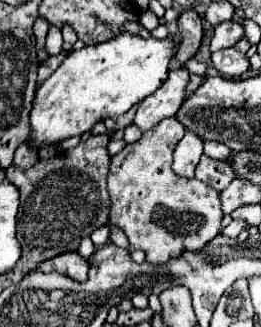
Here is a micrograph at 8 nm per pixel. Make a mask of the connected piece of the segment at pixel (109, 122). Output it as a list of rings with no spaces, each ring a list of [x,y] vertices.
[[[134,106],[134,108],[132,108],[130,112],[126,112],[124,116],[118,116],[118,118],[106,118],[106,120],[104,120],[106,128],[126,128],[126,126],[130,126],[130,124],[134,122],[136,110],[138,110],[138,106]]]

